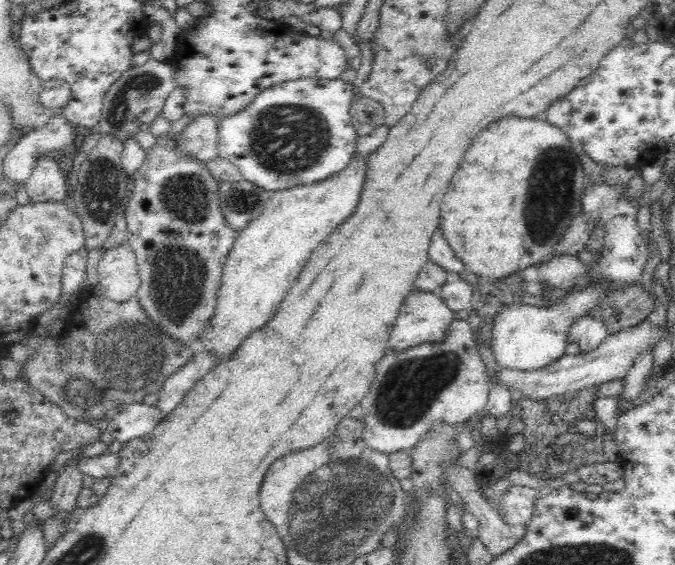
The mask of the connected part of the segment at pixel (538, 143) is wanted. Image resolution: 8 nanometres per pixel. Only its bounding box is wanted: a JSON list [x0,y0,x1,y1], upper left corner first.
[440,116,586,279]

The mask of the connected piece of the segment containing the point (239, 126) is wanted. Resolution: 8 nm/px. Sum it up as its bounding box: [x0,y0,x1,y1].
[218,78,358,192]

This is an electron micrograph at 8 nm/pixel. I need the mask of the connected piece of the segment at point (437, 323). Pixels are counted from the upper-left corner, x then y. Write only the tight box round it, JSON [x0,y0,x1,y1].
[386,288,454,352]

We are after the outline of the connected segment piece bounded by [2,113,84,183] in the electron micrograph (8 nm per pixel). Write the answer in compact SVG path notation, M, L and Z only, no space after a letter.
M56 113L53 117L46 120L42 128L28 132L6 153L2 162L4 173L8 179L22 183L32 174L36 158L49 156L57 159L60 156L74 154L82 146L83 137L80 132L80 126L74 127L74 124L72 125L64 116Z

